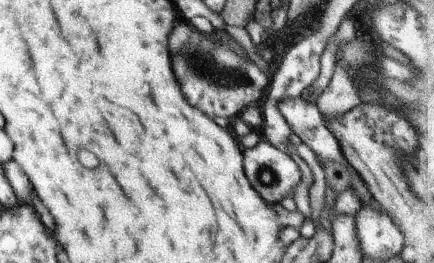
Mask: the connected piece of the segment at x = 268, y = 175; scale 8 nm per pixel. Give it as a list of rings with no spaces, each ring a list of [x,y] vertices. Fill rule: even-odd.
[[[260,140],[253,148],[244,148],[244,166],[250,184],[266,202],[280,203],[282,198],[293,196],[294,189],[302,180],[298,164],[289,154],[282,152],[268,140]]]

